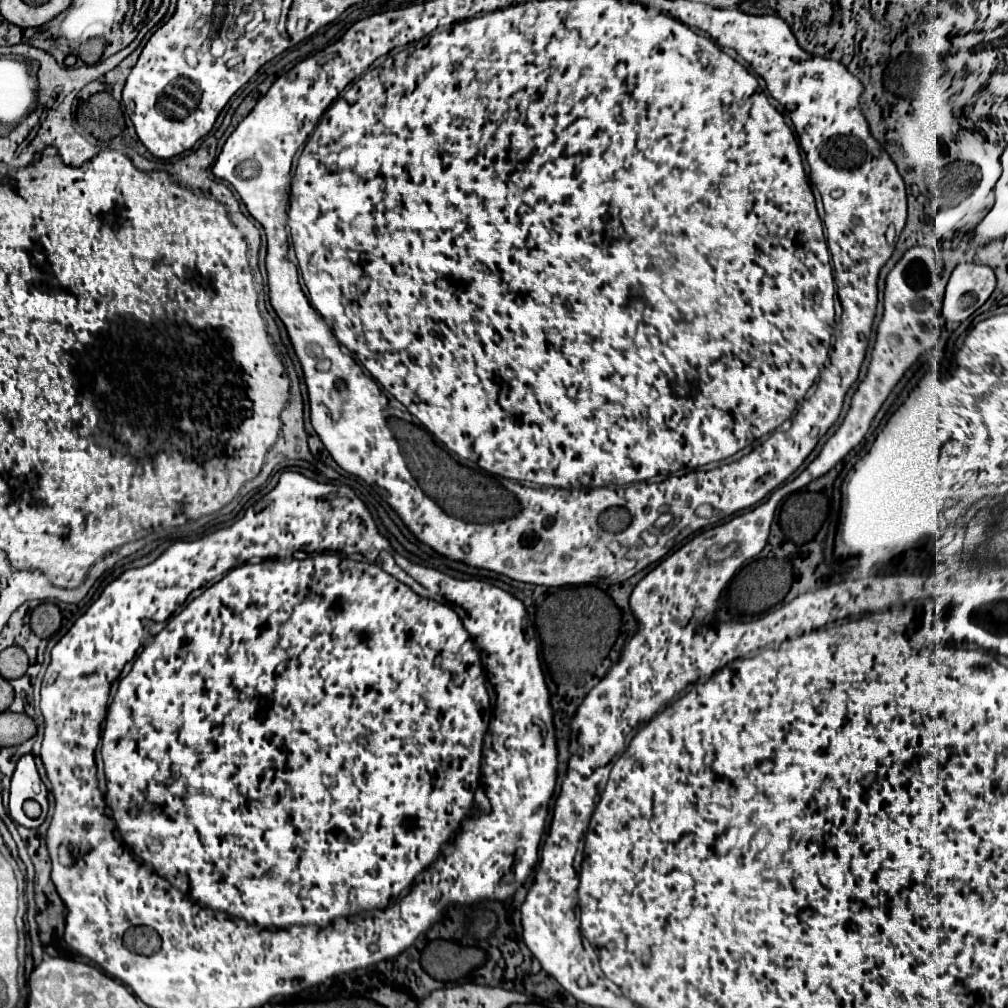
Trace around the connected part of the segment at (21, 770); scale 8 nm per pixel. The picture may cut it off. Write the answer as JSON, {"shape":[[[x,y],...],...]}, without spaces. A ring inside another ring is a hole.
{"shape":[[[26,753],[20,757],[20,761],[16,763],[14,775],[12,775],[12,787],[10,787],[10,817],[30,829],[36,829],[42,825],[42,821],[46,819],[46,811],[48,811],[48,801],[46,801],[46,785],[42,783],[38,769],[34,765],[34,757],[32,753]],[[26,799],[36,799],[42,805],[42,815],[38,819],[30,819],[26,817],[26,813],[22,811],[22,803]]]}

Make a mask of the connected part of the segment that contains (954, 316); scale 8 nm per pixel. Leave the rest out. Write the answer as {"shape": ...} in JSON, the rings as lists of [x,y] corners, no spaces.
{"shape":[[[960,263],[950,275],[944,297],[944,317],[948,321],[964,321],[986,303],[996,287],[992,267],[978,263]]]}

